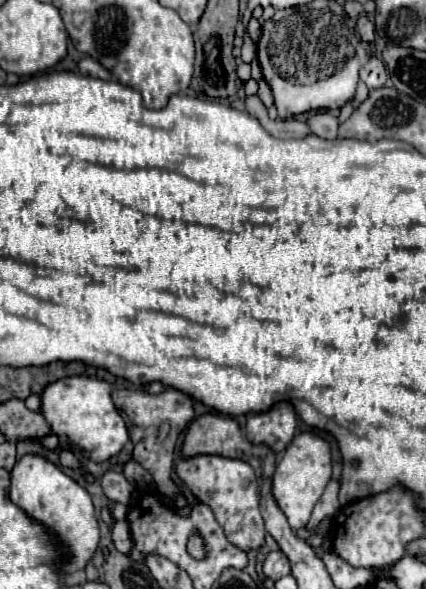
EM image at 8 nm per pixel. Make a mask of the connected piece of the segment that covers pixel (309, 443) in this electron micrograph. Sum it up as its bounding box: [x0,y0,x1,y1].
[273,433,331,531]

